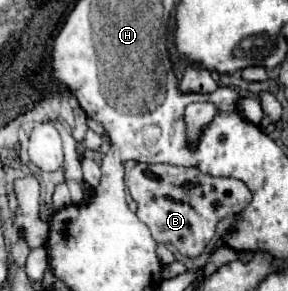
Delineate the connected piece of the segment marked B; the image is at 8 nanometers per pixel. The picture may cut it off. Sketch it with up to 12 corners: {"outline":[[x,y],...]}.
{"outline":[[137,163],[127,189],[157,243],[203,253],[243,181]]}

